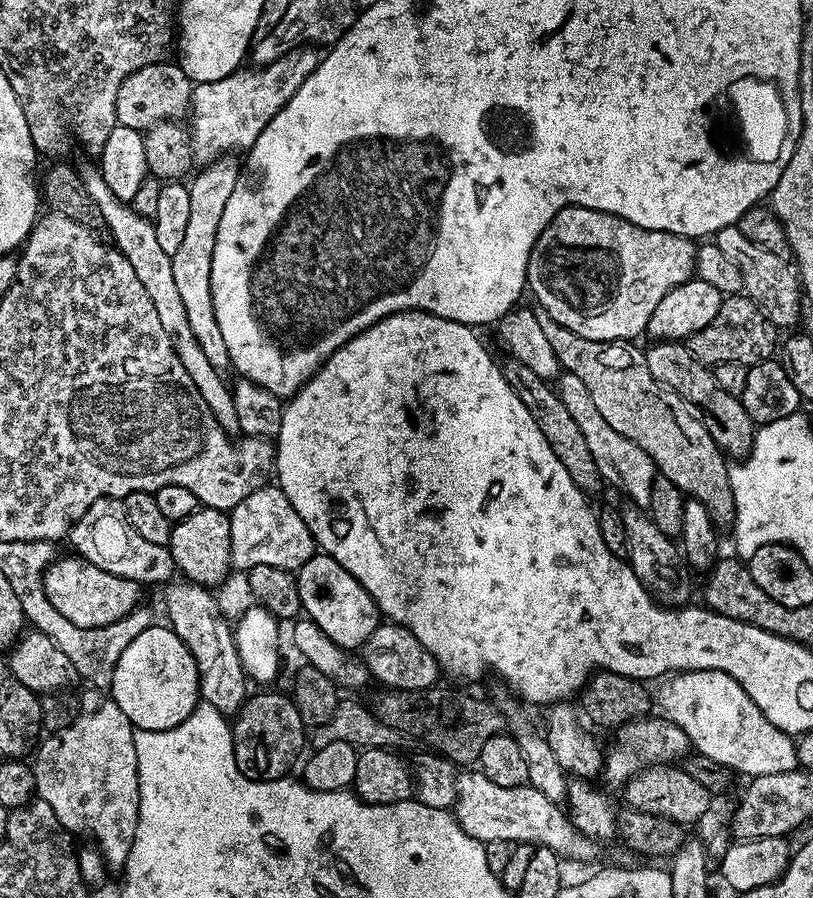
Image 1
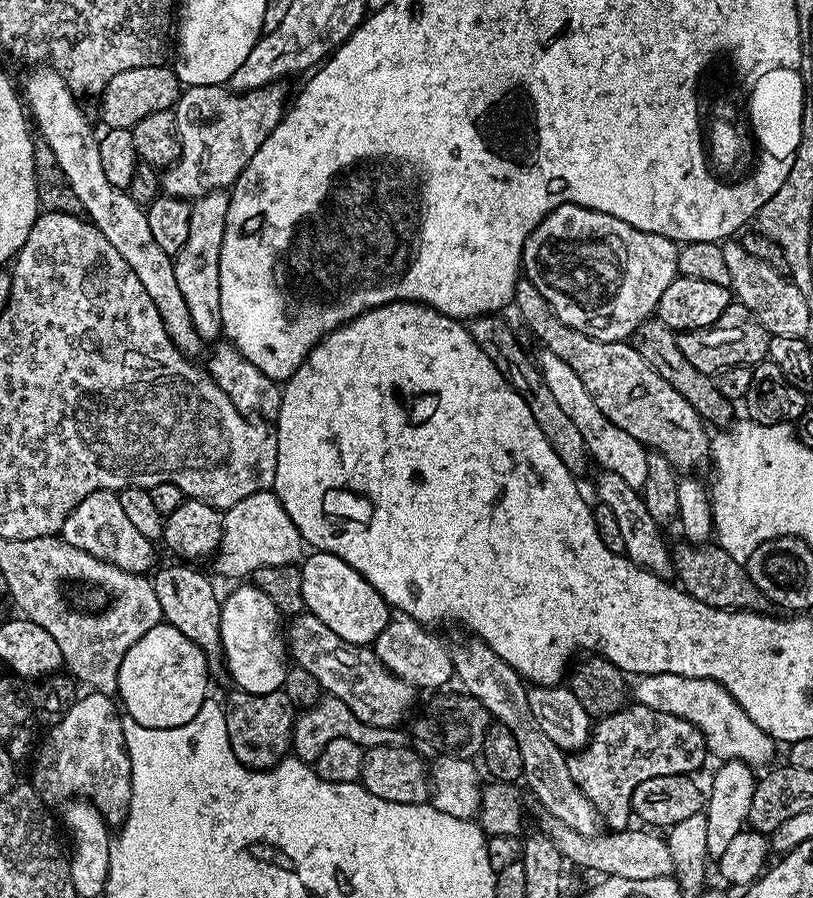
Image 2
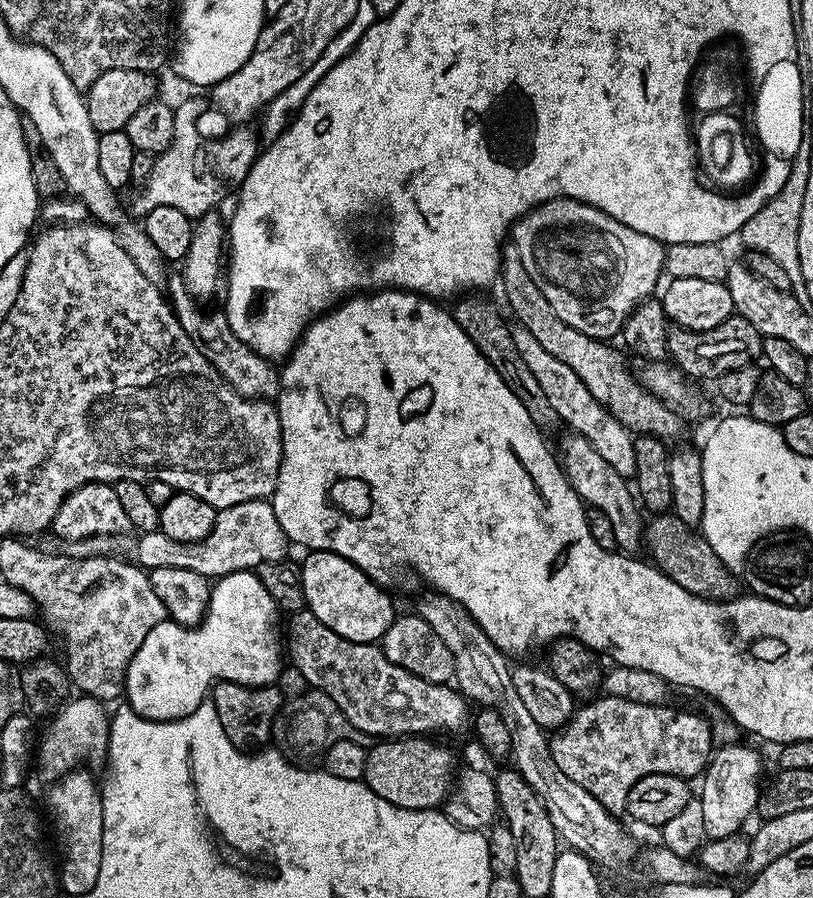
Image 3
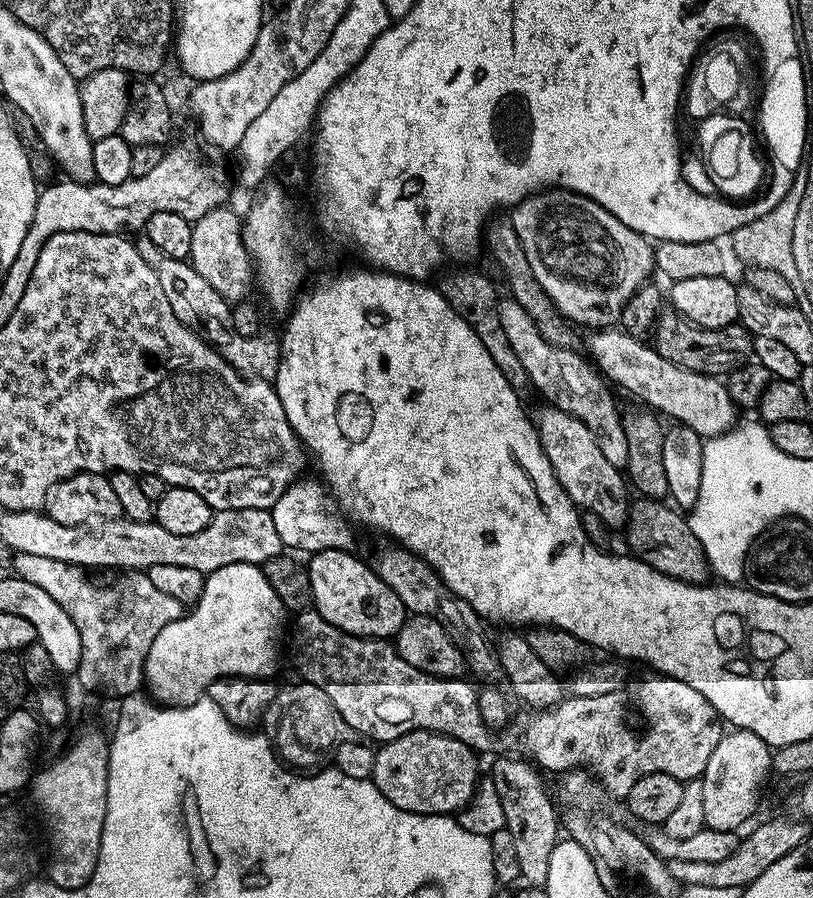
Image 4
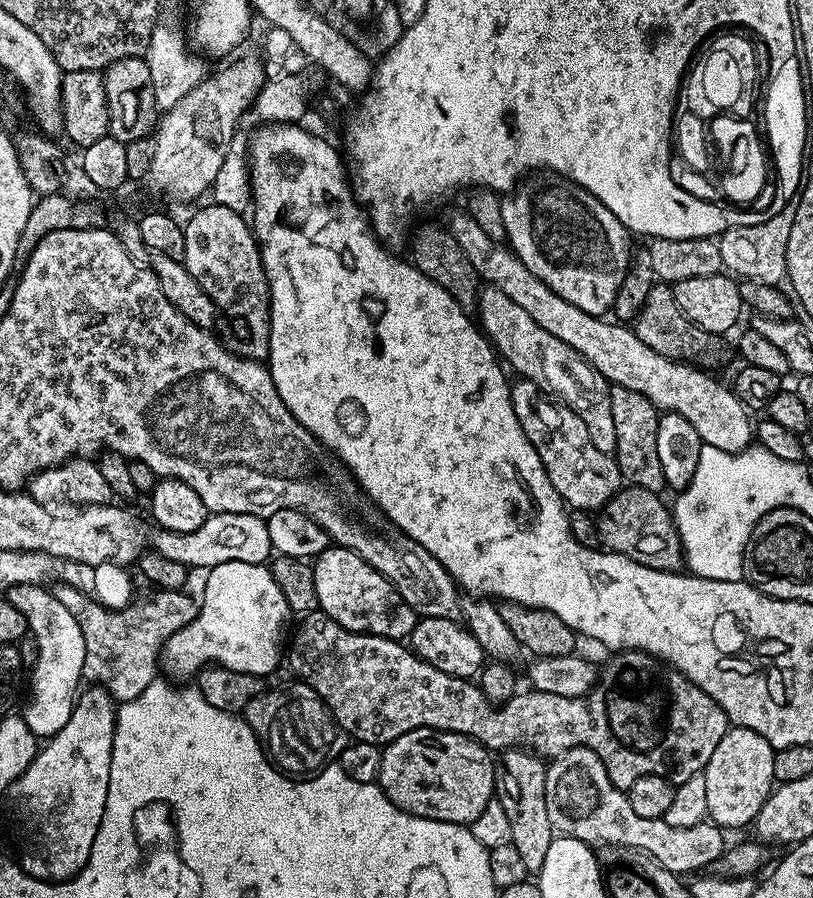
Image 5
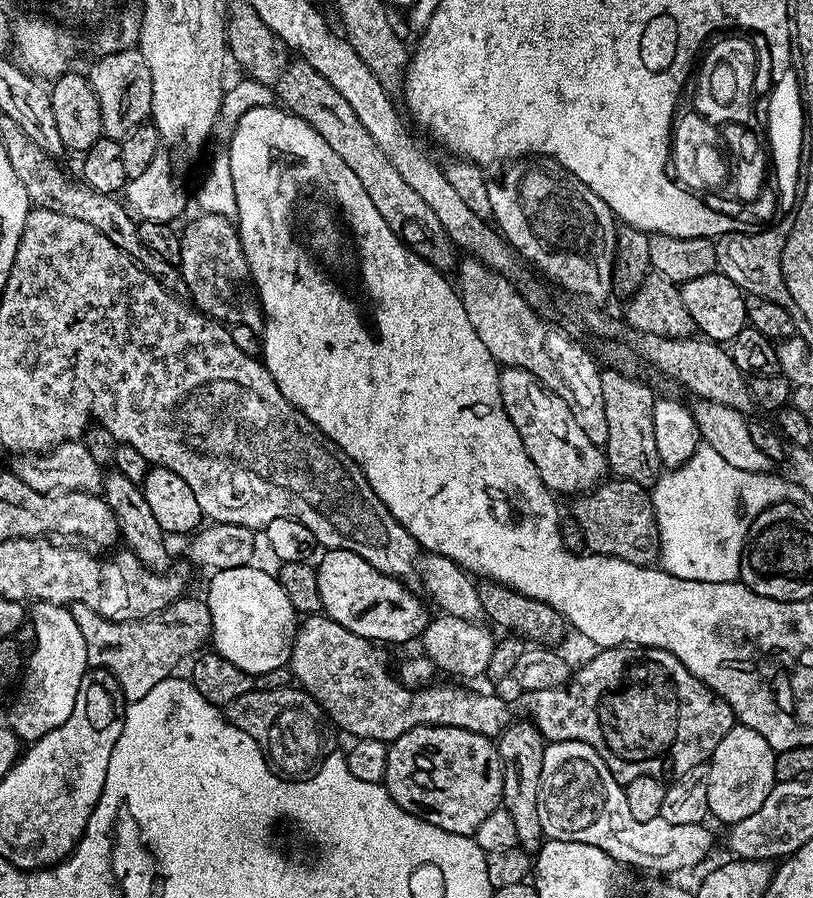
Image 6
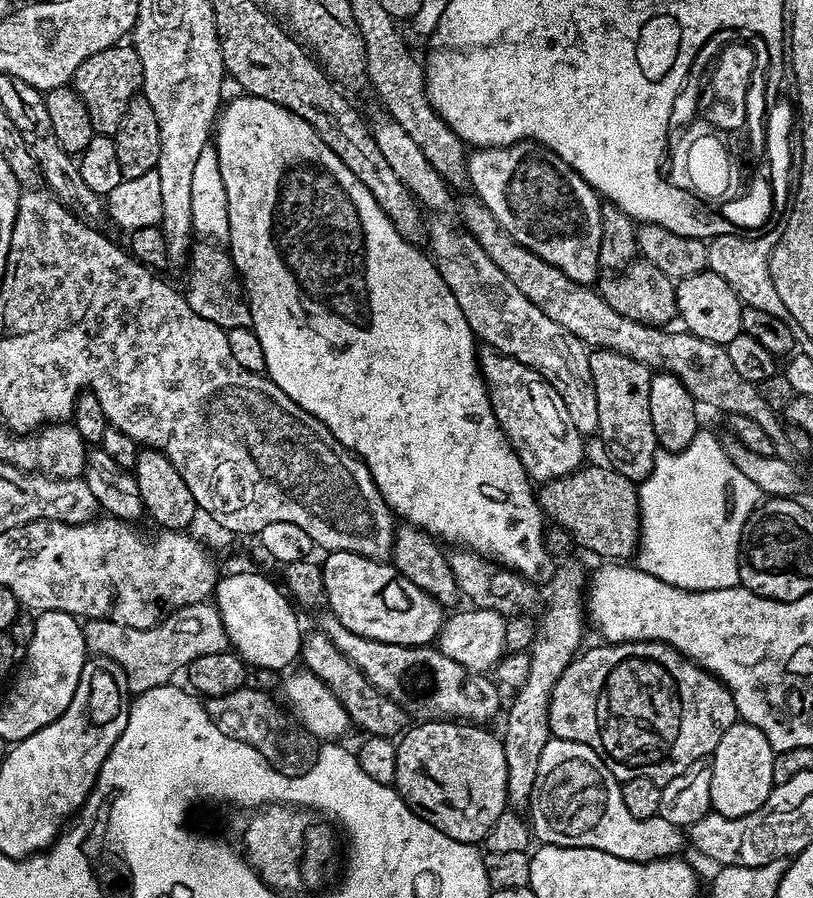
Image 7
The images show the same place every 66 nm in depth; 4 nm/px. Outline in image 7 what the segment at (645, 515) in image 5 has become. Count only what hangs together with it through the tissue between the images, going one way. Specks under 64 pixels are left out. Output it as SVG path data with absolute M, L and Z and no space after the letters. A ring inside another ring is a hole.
M582 466L568 476L547 481L538 492L540 509L544 511L545 517L555 527L564 528L571 539L577 545L580 543L586 551L593 552L596 556L604 556L600 558L624 558L620 556L628 555L631 557L637 551L642 540L640 493L637 485L622 474L615 472L611 466L604 466L604 468L588 467Z

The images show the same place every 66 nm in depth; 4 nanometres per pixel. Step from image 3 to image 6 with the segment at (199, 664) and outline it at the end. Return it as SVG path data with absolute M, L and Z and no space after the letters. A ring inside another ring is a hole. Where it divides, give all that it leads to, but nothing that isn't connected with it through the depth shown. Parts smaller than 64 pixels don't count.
M252 564L221 568L211 573L206 603L212 619L211 647L254 678L284 668L291 658L294 613L279 579Z

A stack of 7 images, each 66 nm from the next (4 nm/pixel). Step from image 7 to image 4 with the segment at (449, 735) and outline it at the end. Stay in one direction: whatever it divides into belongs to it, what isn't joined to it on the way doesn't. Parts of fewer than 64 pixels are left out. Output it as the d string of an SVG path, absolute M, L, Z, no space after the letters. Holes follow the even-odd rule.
M410 732L376 748L370 779L391 804L402 810L423 816L447 816L459 813L476 795L481 775L476 759L477 753L470 746L453 737L436 732Z

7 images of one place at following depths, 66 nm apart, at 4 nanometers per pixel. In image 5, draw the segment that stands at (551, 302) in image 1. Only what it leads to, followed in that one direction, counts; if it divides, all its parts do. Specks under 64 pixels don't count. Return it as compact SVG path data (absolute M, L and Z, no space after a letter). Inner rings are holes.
M532 174L515 191L503 197L501 208L507 243L530 274L542 278L554 294L566 298L566 302L578 306L578 310L586 314L603 317L611 313L614 298L634 259L633 237L624 224L618 222L618 218L614 218L598 198L594 198L594 194L564 176Z

